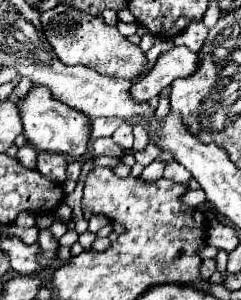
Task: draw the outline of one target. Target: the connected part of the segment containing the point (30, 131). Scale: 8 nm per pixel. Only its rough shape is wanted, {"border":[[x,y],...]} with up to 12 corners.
{"border":[[32,87],[18,103],[36,151],[88,155],[90,119]]}

